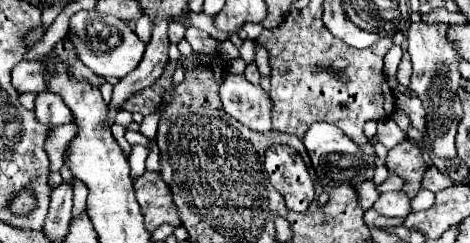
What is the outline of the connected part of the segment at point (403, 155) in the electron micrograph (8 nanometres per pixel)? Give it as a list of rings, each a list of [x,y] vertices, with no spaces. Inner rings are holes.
[[[406,139],[388,151],[386,163],[388,163],[388,169],[392,173],[404,177],[406,183],[404,183],[402,191],[408,193],[410,197],[414,197],[416,191],[420,189],[420,179],[422,179],[422,173],[426,169],[426,163],[422,159],[422,151]]]

